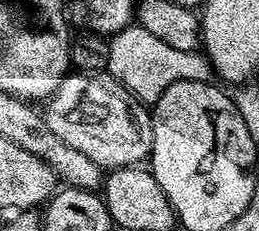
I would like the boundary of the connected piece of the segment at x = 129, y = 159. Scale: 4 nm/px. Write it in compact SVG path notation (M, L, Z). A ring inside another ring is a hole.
M70 72L47 98L43 109L47 127L67 147L83 151L102 171L127 169L150 160L153 151L153 126L147 120L146 102L140 101L130 89L104 73Z

